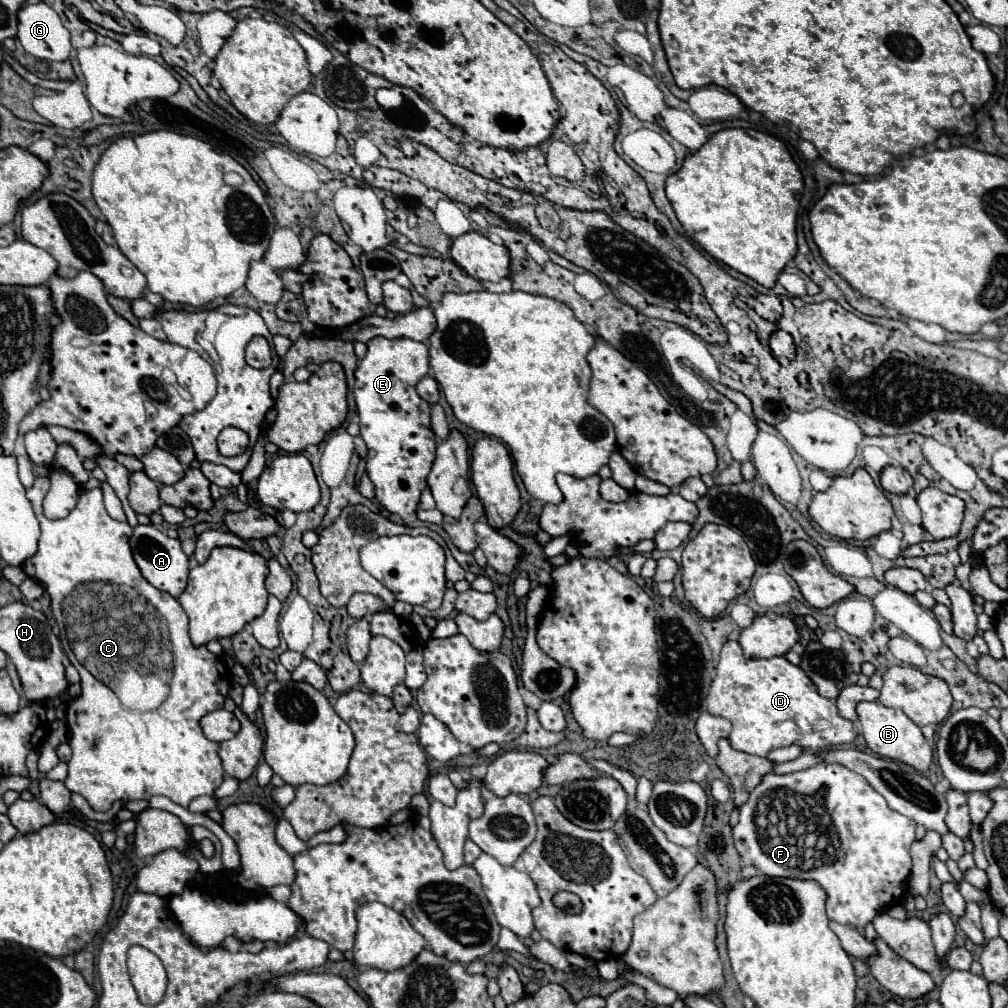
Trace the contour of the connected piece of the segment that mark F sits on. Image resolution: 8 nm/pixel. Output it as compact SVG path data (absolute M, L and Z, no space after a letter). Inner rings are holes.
M817 763L789 775L767 773L751 791L749 801L741 807L739 823L733 827L733 839L737 853L751 861L759 873L817 881L829 895L827 917L841 925L863 929L877 913L905 901L911 875L909 847L915 841L915 821L889 809L883 795L879 795L859 773L839 763ZM805 837L817 839L815 845L801 847Z

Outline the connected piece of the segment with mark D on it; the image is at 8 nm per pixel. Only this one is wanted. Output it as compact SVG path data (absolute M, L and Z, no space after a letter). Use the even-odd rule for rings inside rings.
M727 641L721 651L721 659L717 665L717 675L711 683L707 697L707 711L711 715L719 715L731 721L733 731L729 735L729 743L733 749L767 757L771 749L799 745L803 749L829 749L843 743L853 743L857 731L851 721L843 719L835 707L835 699L823 699L805 671L797 665L791 665L785 657L769 657L769 659L745 659L737 641Z

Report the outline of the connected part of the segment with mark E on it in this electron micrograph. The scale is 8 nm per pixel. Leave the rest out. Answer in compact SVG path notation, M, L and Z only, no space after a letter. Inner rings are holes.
M375 337L367 343L367 355L361 359L357 371L355 371L355 401L357 401L357 411L359 411L359 427L361 427L361 437L367 445L367 475L375 485L375 493L379 503L399 515L399 517L409 517L415 513L419 505L421 491L427 487L425 479L429 475L429 465L435 459L435 447L437 439L435 433L431 431L429 425L429 403L423 401L415 385L429 373L429 351L427 345L401 337L401 339L385 339L385 337Z

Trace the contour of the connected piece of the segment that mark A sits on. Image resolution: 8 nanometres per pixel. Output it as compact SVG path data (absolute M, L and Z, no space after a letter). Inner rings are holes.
M137 525L133 529L133 535L129 539L133 559L137 567L141 569L141 575L157 589L171 593L173 597L179 597L187 585L187 575L189 575L189 559L181 549L179 539L167 537L163 531L159 531L153 525Z

